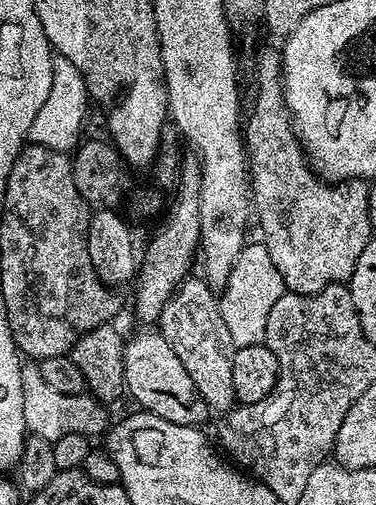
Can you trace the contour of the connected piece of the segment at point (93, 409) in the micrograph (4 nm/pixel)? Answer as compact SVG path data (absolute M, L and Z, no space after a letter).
M26 363L21 369L21 389L24 390L24 421L27 432L54 442L68 433L76 432L87 437L101 436L112 423L109 408L88 393L64 394L50 388L41 376L37 364Z

